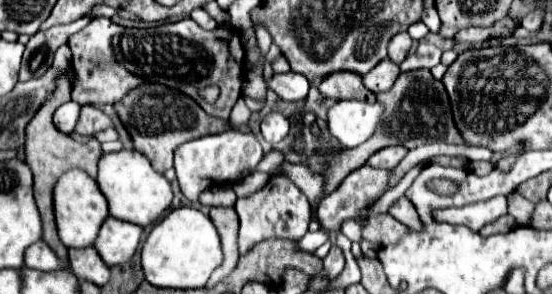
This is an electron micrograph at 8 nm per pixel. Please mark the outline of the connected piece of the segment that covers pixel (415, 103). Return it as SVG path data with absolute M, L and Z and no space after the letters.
M415 69L415 71L401 73L399 79L395 81L395 85L389 91L379 93L377 99L385 101L385 117L381 119L381 125L377 125L377 129L375 129L373 137L369 137L369 141L365 141L359 147L345 149L343 153L339 153L335 157L335 161L331 163L331 169L327 171L325 195L329 195L353 169L365 165L367 159L383 147L403 145L403 147L413 149L423 143L453 143L453 145L463 143L461 135L457 133L457 127L453 125L447 91L445 91L443 83L431 75L429 69Z

